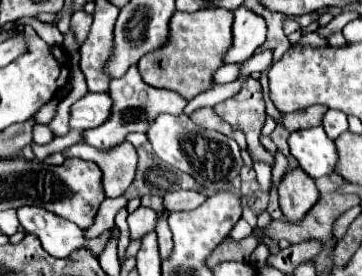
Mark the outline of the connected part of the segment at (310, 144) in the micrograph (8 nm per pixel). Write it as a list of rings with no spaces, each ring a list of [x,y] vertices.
[[[323,126],[293,132],[289,136],[289,150],[299,162],[299,168],[311,178],[331,174],[337,164],[335,142],[327,138]]]

